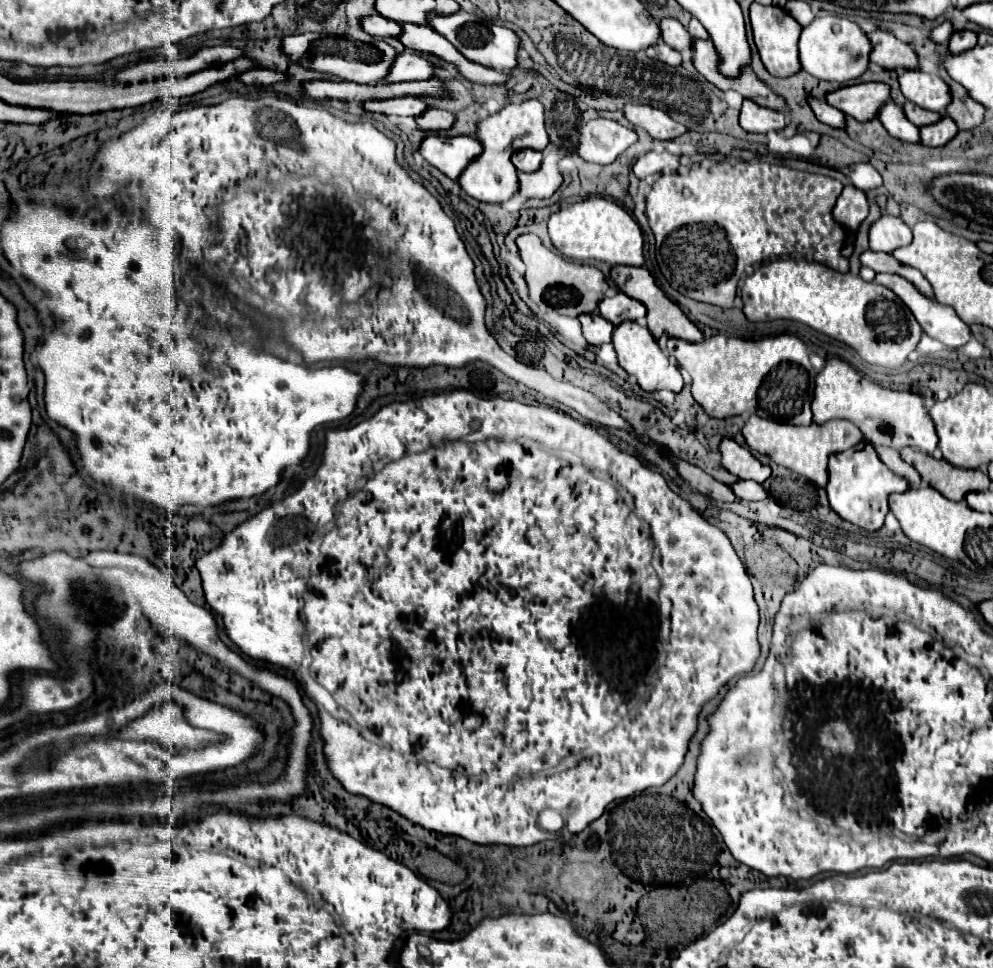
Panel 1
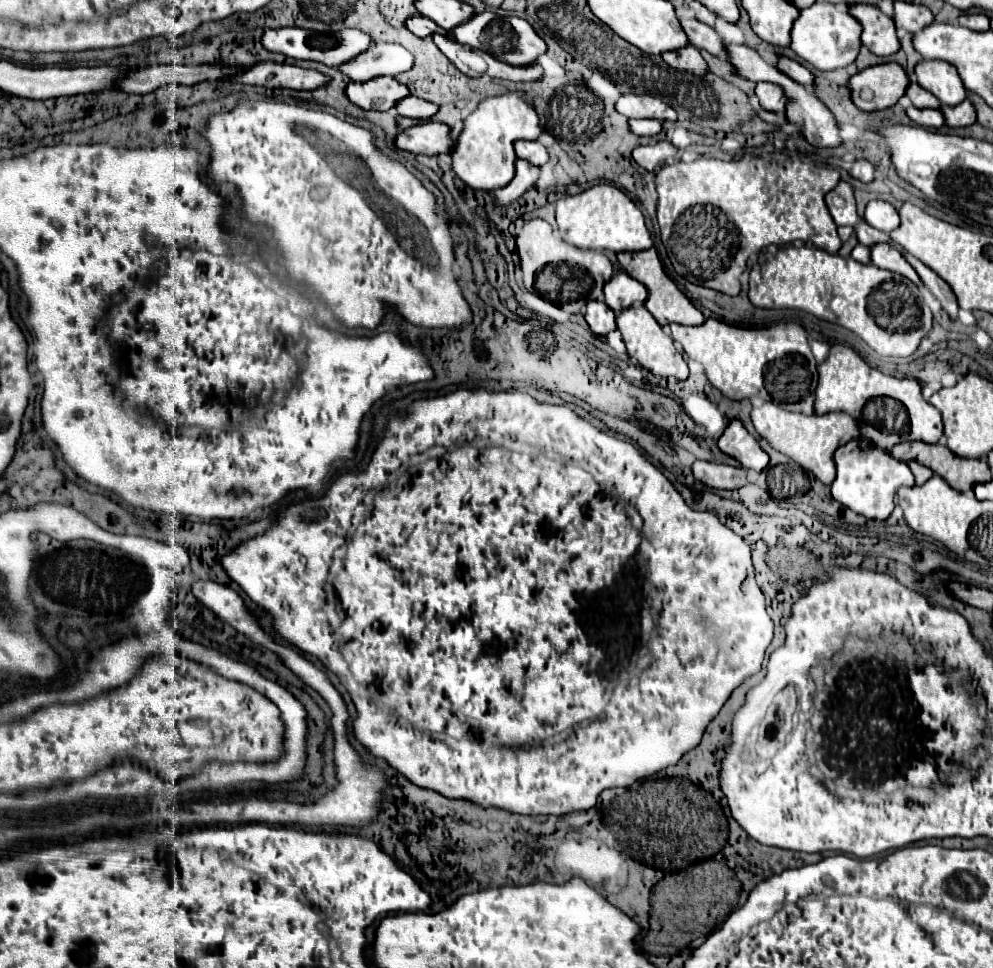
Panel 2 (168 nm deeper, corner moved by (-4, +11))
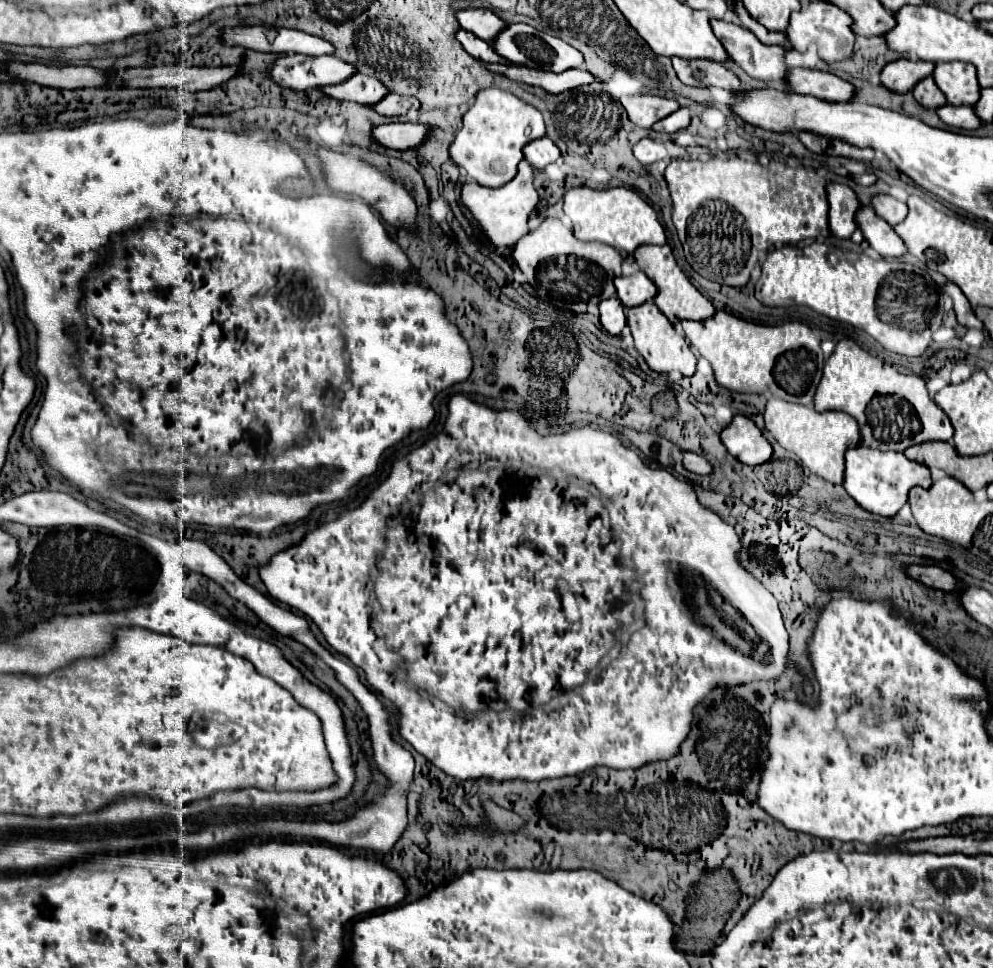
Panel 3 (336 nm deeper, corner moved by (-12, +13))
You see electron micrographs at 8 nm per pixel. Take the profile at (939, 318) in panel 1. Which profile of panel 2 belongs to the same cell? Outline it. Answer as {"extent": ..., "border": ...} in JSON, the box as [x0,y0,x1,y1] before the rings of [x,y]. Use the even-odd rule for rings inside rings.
{"extent":[870,242,922,284],"border":[[[886,242],[874,244],[870,248],[870,258],[872,258],[872,264],[874,266],[884,268],[884,270],[890,270],[890,272],[900,272],[902,276],[908,276],[914,284],[922,284],[918,280],[916,270],[908,264],[908,260],[902,256],[902,252],[896,250],[896,248],[892,248],[892,246],[886,246]]]}

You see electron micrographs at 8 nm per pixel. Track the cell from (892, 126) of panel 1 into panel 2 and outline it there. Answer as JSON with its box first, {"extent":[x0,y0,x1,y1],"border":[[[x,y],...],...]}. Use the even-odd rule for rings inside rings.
{"extent":[908,106,946,128],"border":[[[908,106],[908,116],[914,124],[920,124],[920,126],[926,126],[926,128],[942,128],[946,124],[944,120],[944,114],[940,108],[936,110],[920,110],[920,108],[914,108],[914,106]]]}

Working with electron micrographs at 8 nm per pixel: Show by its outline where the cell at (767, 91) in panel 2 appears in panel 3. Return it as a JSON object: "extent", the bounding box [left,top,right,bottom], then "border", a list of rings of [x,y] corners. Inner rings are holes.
{"extent":[786,68,852,102],"border":[[[792,68],[786,78],[786,88],[794,94],[812,94],[826,102],[848,102],[852,98],[852,84],[846,84],[838,76],[820,70]]]}

